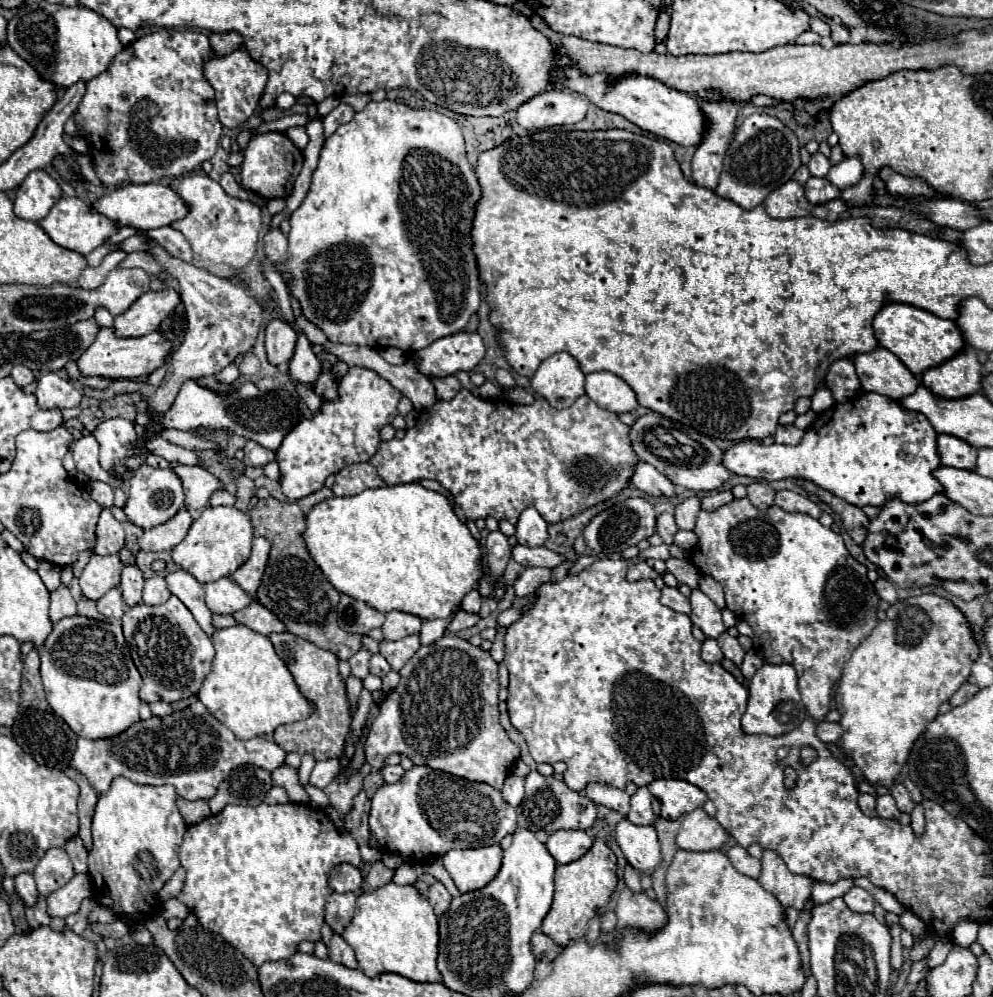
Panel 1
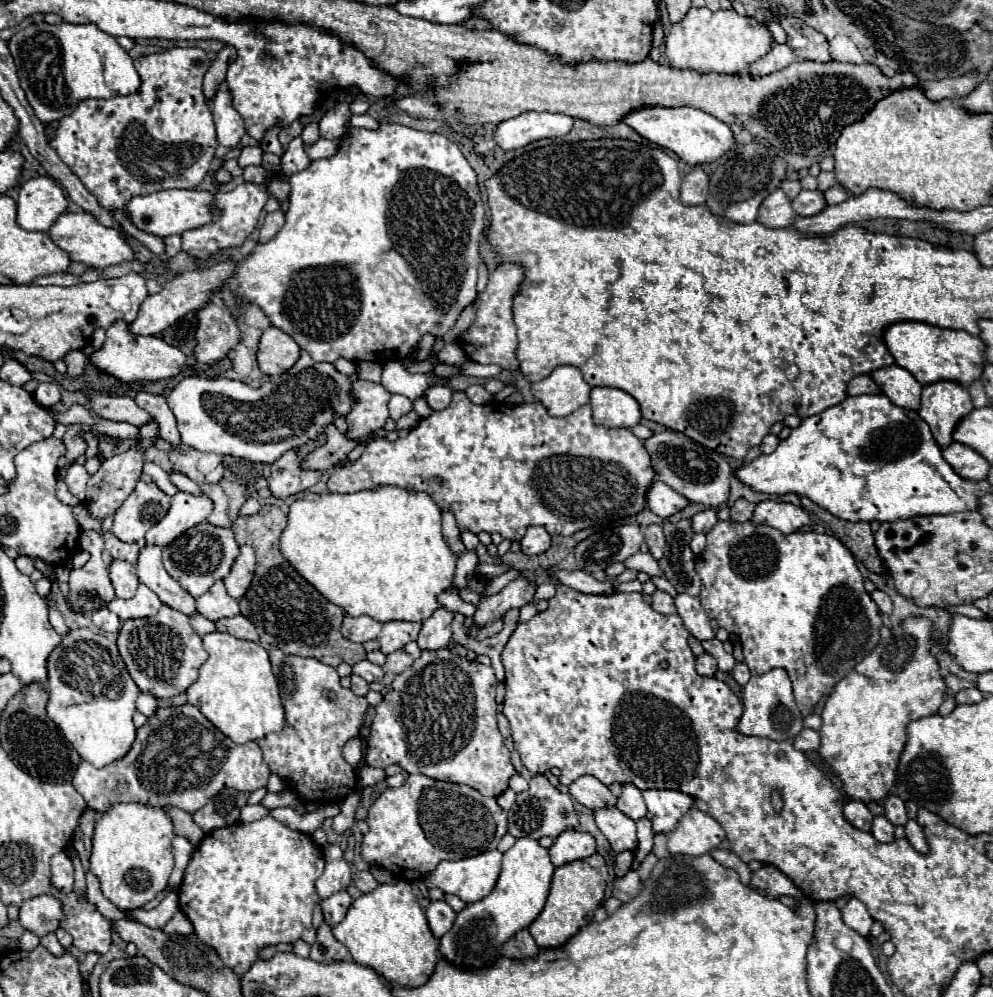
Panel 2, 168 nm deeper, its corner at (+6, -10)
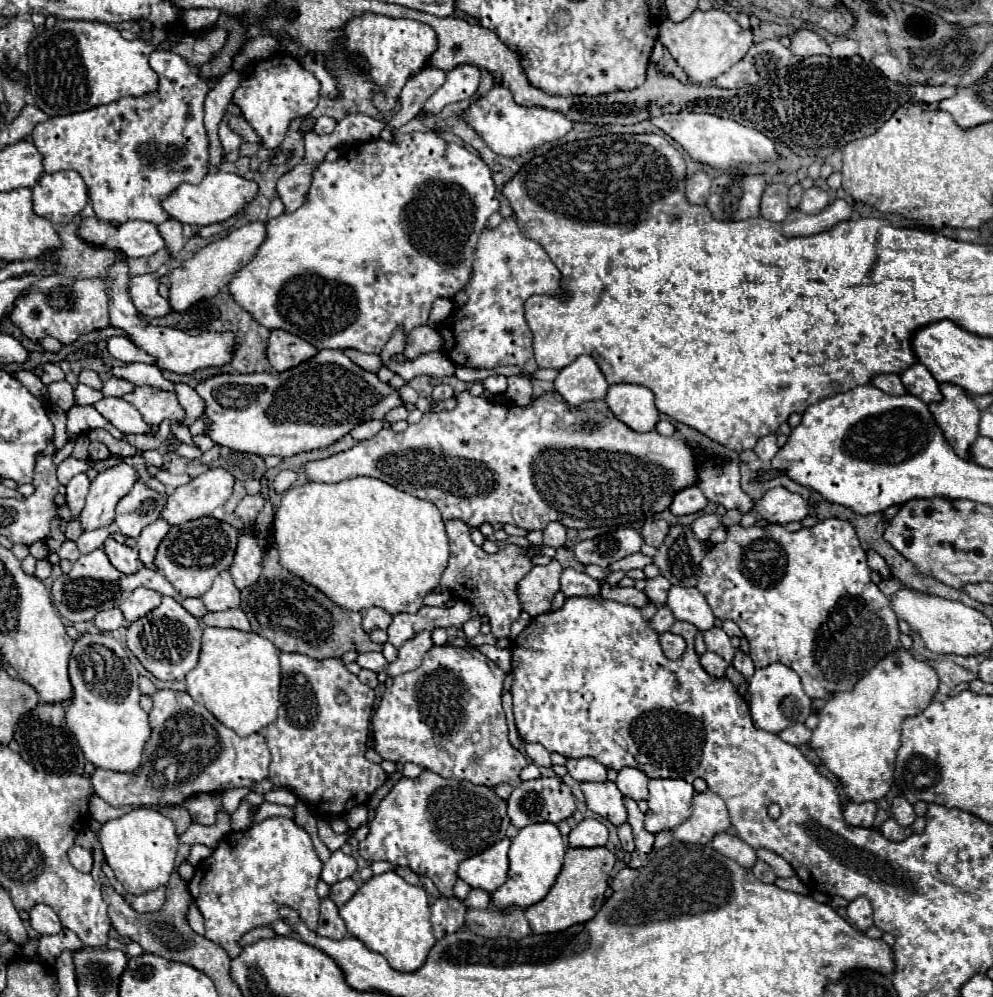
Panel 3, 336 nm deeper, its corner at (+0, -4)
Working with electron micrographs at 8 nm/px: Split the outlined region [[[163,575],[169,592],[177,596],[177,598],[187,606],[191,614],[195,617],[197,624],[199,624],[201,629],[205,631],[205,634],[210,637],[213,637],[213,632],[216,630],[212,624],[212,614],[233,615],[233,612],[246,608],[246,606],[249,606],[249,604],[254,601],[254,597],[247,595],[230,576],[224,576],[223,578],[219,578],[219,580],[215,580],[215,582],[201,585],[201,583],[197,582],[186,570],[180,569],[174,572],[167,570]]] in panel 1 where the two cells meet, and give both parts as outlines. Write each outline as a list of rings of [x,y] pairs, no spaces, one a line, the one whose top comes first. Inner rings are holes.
[[[186,570],[165,571],[163,574],[167,588],[177,596],[195,617],[197,624],[207,636],[213,637],[216,628],[212,624],[212,612],[205,603],[205,588]]]
[[[224,576],[204,585],[205,603],[212,614],[228,614],[242,610],[254,601],[230,576]]]

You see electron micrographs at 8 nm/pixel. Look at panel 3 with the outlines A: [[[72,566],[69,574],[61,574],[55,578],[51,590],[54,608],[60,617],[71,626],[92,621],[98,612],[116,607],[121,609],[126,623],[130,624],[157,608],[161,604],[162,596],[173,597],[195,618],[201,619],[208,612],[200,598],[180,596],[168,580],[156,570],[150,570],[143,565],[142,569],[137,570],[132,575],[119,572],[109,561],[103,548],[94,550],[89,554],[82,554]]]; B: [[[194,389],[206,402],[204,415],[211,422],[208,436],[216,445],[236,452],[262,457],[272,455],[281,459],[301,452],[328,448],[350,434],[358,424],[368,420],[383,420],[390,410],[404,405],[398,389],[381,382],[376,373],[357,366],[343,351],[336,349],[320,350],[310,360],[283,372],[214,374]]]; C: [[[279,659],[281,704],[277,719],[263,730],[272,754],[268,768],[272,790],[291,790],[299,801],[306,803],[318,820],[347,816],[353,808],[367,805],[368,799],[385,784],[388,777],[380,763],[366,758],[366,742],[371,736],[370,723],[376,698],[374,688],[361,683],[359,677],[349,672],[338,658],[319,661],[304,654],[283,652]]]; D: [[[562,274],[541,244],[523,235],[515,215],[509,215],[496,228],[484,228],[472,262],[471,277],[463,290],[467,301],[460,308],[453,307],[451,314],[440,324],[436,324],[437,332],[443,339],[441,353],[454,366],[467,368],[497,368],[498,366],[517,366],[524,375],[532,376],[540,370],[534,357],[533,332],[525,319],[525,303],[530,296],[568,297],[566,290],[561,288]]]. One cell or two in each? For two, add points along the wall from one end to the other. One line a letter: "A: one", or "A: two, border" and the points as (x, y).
A: two, border (162, 595), (148, 587), (138, 586), (118, 606)
B: one
C: one
D: one

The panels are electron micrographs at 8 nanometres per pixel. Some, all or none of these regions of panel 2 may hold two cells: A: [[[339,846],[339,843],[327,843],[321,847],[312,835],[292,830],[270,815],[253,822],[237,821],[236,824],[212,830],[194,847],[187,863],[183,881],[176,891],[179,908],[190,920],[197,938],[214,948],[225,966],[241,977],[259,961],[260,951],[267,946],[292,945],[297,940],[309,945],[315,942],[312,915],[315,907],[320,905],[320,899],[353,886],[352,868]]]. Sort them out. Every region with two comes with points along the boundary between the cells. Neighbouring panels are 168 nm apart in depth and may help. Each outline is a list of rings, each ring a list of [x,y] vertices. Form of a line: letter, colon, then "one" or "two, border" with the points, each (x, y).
A: two, border (322, 847), (321, 853), (324, 865), (322, 872), (314, 882), (314, 888), (319, 899)

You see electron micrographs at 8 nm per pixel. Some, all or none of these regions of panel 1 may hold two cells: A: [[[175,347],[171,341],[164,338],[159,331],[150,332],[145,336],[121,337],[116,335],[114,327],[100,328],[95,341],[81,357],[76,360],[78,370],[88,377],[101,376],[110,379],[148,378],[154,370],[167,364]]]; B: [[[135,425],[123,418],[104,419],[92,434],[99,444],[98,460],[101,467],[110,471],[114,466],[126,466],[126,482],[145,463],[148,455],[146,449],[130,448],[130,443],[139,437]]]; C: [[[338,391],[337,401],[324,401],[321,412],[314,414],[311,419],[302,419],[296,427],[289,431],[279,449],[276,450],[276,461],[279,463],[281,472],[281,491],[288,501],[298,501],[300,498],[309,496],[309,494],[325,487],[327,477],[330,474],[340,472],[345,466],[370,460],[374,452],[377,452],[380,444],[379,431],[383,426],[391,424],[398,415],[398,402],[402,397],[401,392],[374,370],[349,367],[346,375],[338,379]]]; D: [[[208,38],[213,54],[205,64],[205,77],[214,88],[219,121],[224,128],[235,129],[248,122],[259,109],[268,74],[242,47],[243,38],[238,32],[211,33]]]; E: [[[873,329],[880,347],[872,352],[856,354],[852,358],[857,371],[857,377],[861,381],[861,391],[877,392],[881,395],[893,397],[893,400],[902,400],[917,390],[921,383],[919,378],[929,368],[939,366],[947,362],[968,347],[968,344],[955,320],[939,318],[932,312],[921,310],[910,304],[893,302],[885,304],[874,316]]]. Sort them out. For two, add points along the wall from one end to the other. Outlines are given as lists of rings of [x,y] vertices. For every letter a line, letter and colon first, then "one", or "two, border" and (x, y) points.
A: one
B: one
C: one
D: two, border (242, 48), (235, 49), (224, 56), (213, 54)
E: two, border (880, 347), (889, 349), (913, 373), (919, 376)

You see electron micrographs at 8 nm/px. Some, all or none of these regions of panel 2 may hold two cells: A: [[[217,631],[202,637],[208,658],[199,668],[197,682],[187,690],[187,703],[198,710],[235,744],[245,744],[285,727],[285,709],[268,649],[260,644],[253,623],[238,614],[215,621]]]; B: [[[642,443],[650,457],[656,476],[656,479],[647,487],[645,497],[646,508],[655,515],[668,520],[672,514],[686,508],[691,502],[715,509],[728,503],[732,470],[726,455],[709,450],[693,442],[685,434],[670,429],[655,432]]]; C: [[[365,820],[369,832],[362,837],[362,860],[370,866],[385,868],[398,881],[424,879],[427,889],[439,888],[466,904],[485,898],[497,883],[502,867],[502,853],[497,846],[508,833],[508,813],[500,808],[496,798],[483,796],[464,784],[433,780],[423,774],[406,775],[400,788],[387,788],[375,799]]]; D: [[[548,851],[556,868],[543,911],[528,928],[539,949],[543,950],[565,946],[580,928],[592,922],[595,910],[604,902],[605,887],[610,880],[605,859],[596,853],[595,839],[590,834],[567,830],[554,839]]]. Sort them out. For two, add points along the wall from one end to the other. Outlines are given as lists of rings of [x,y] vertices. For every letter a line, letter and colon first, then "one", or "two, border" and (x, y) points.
A: two, border (217, 631), (227, 631), (241, 639), (259, 643)
B: two, border (656, 479), (664, 481), (690, 502)
C: two, border (496, 849), (488, 849), (460, 859), (443, 859), (423, 878)
D: two, border (595, 853), (568, 861), (556, 867)

